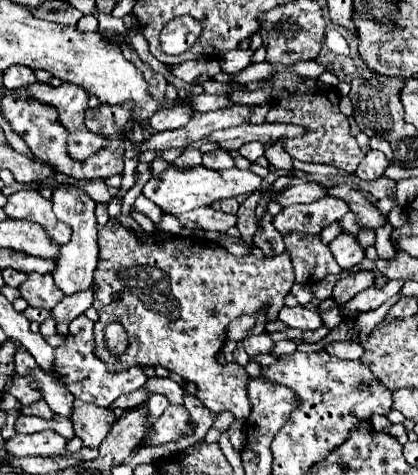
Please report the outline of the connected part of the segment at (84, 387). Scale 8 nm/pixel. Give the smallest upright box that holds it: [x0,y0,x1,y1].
[56,318,148,408]

